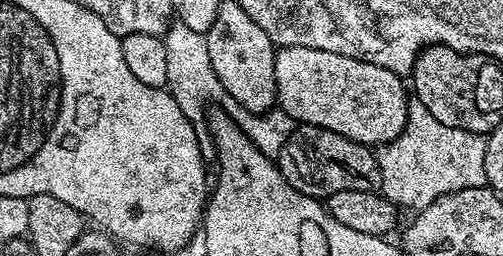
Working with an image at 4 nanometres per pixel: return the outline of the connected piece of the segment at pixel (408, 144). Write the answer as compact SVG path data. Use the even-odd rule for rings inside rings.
M421 102L409 104L408 121L399 138L382 146L377 153L380 165L381 190L386 199L400 208L418 211L439 196L459 189L477 188L486 184L486 138L471 130L443 125Z

